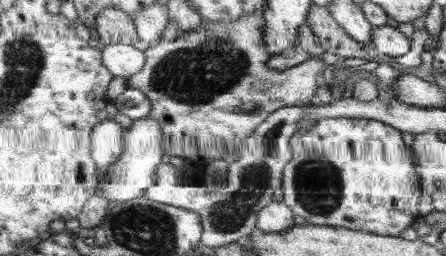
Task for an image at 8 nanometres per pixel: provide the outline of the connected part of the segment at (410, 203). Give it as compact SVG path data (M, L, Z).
M323 118L317 122L317 127L309 131L299 130L290 140L293 151L291 162L284 168L283 193L284 204L293 209L294 214L303 217L308 223L314 225L343 227L356 231L370 232L371 234L381 236L401 236L403 230L415 227L417 220L422 216L419 215L419 202L421 202L422 182L420 174L417 172L415 152L411 146L403 142L403 134L380 122L379 120L367 120L359 118Z

